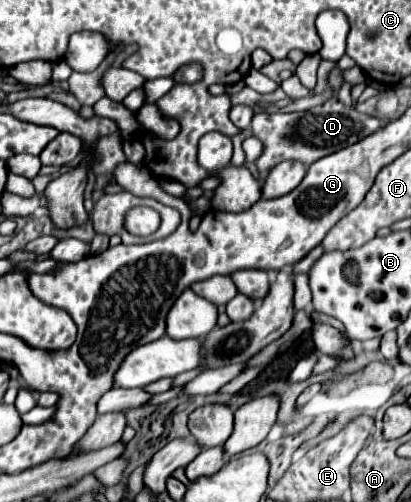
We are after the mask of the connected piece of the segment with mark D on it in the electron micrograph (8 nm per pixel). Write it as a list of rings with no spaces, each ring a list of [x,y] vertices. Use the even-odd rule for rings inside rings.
[[[330,98],[324,106],[312,108],[308,112],[256,114],[252,118],[252,134],[264,144],[264,150],[254,164],[258,172],[268,172],[282,160],[296,160],[304,166],[310,166],[312,162],[376,132],[380,126],[382,122],[378,118],[360,114],[354,108],[346,108],[342,102],[338,102],[338,98]]]

